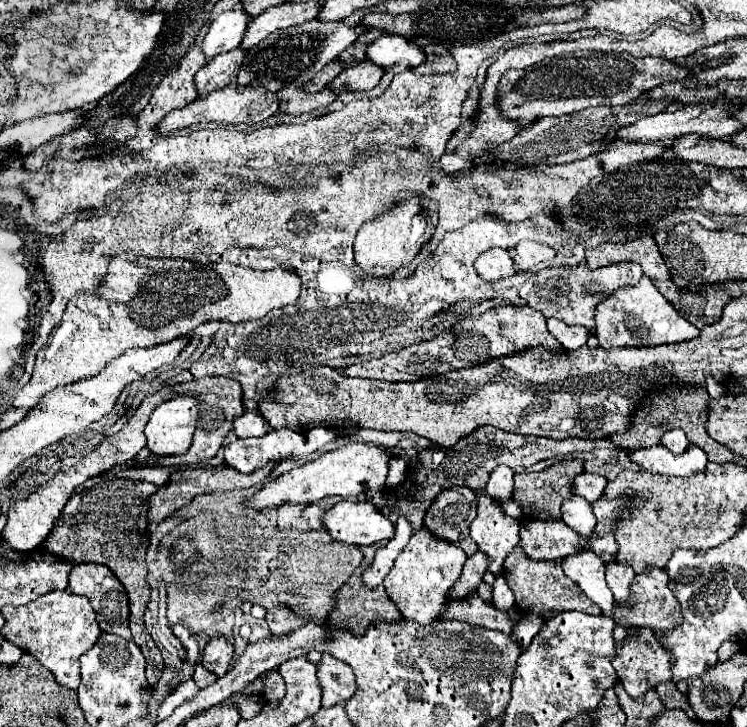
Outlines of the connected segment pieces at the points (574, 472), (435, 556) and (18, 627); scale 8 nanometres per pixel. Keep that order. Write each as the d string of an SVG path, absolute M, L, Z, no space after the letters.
M561 461L539 473L517 473L511 499L521 507L523 521L527 519L561 519L561 505L573 497L571 483L583 471L581 461Z
M427 529L413 533L407 547L399 553L393 569L383 581L389 599L397 605L403 619L415 621L421 625L429 625L435 619L439 619L443 605L447 603L445 595L453 587L453 583L459 579L465 559L467 555L459 547L433 537Z
M51 591L33 603L21 607L3 607L1 615L5 617L3 637L7 641L21 647L25 653L31 653L55 675L57 683L69 689L79 687L79 657L89 651L101 635L89 599L71 591Z

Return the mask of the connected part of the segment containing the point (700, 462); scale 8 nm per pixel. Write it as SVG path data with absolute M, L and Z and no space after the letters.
M657 445L651 449L633 451L631 459L649 473L675 475L675 477L689 477L701 473L709 463L709 457L697 445L691 445L689 451L685 451L685 455L673 455L667 447Z

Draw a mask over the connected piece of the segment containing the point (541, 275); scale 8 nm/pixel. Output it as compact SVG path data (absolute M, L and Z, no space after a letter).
M615 263L595 271L587 267L551 267L531 275L519 289L519 297L529 307L541 311L545 317L555 317L567 325L581 325L593 333L597 305L621 287L635 287L641 277L643 271L637 263Z

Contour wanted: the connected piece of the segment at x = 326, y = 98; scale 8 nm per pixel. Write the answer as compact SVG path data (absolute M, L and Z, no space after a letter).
M289 87L289 91L277 93L279 97L279 113L283 115L303 115L303 113L311 113L319 107L329 105L331 101L335 101L335 93L329 91L327 87L321 89L319 93L303 93L297 87Z

